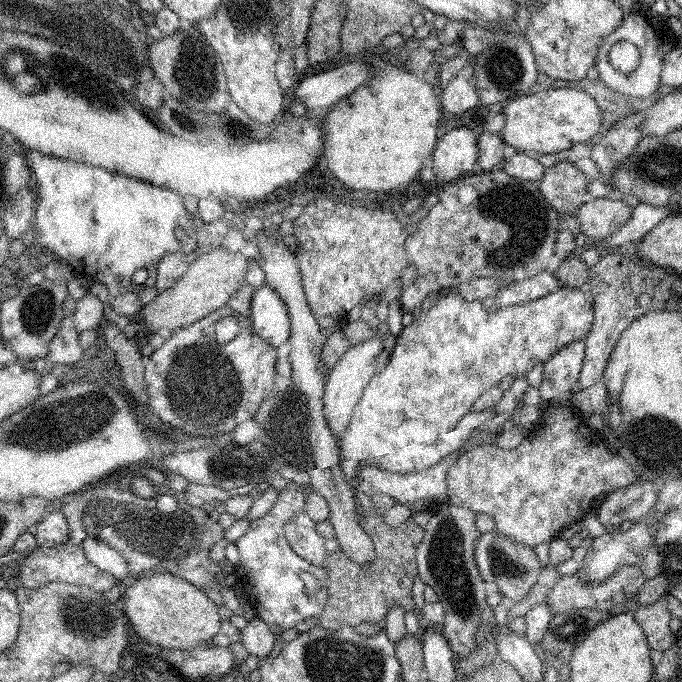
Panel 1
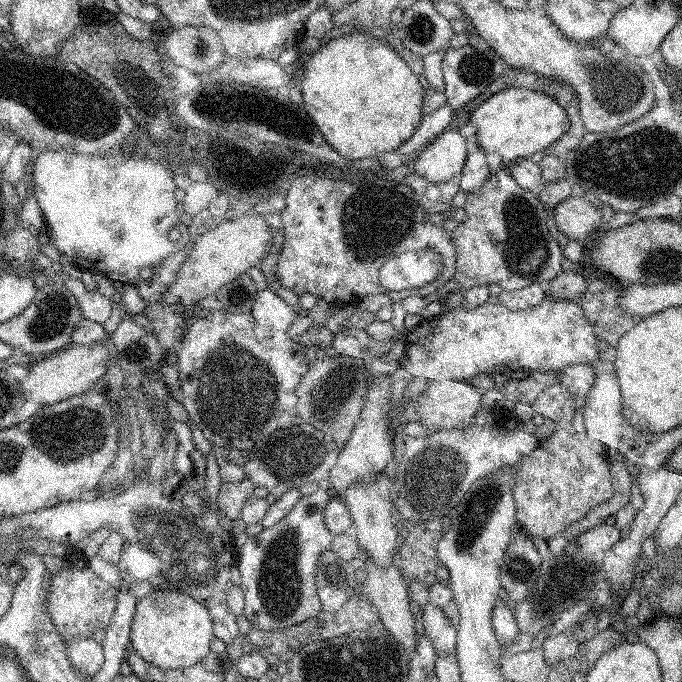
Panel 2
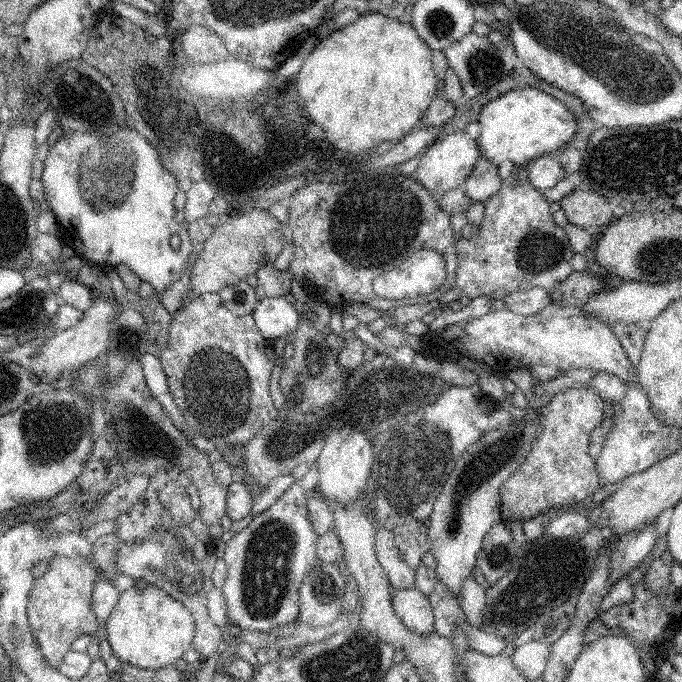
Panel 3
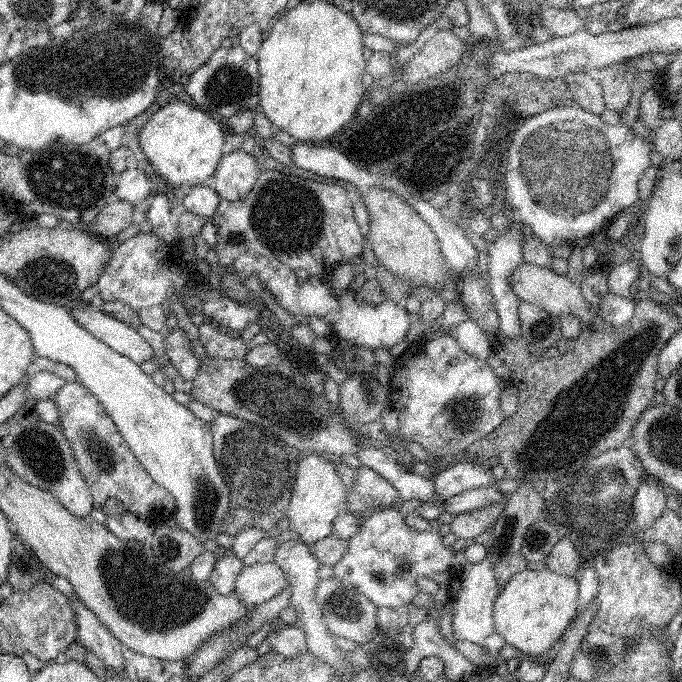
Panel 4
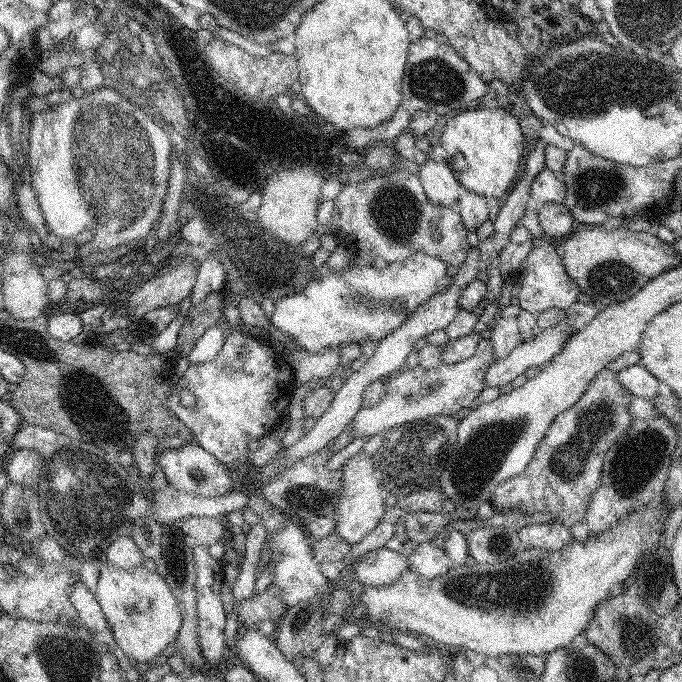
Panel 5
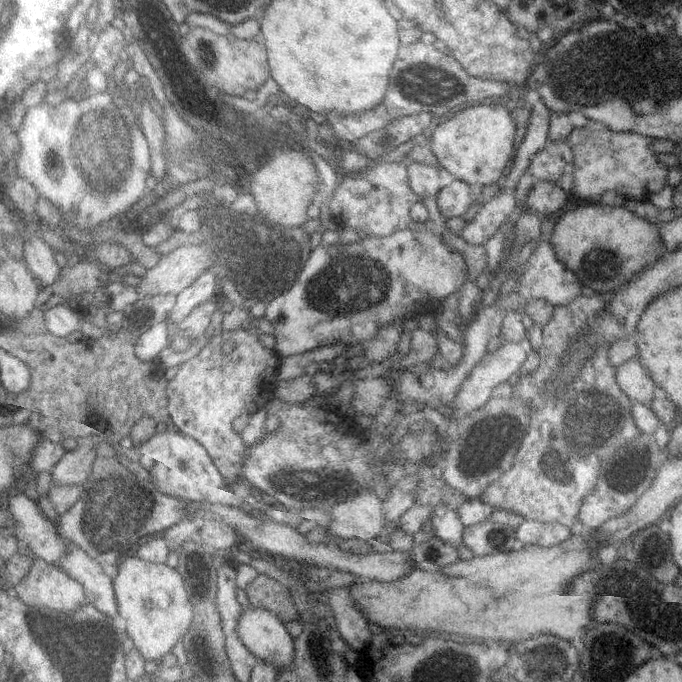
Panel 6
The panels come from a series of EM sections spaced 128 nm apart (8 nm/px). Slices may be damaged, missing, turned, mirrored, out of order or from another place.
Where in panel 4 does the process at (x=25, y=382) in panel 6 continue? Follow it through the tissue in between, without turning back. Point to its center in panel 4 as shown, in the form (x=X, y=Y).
(x=681, y=343)

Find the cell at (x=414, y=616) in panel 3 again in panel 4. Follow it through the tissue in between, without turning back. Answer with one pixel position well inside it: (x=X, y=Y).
(x=255, y=584)

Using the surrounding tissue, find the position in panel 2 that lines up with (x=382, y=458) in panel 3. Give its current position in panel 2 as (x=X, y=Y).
(x=402, y=471)

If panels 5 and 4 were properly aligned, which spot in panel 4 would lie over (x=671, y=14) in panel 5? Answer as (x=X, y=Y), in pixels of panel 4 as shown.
(x=8, y=1)

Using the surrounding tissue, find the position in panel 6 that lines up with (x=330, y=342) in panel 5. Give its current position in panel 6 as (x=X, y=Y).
(x=313, y=330)

